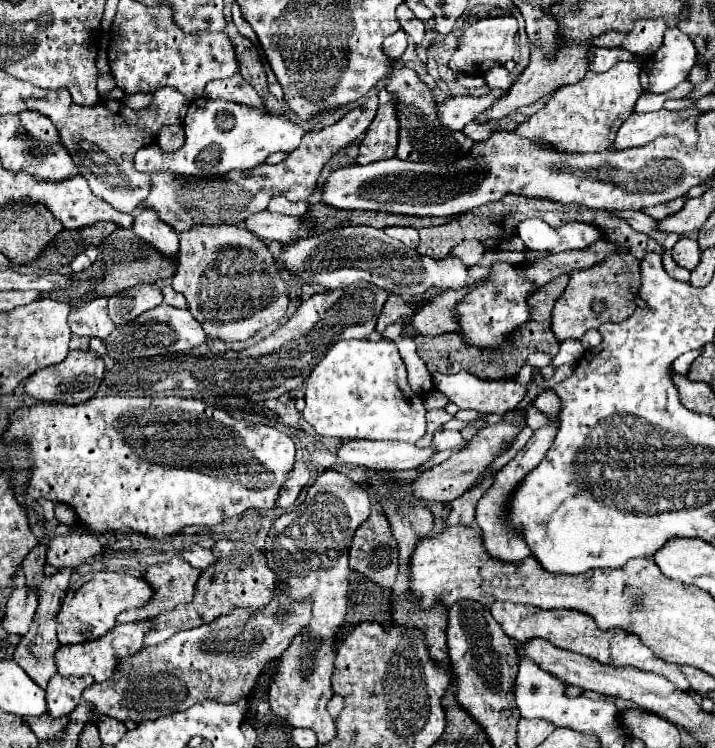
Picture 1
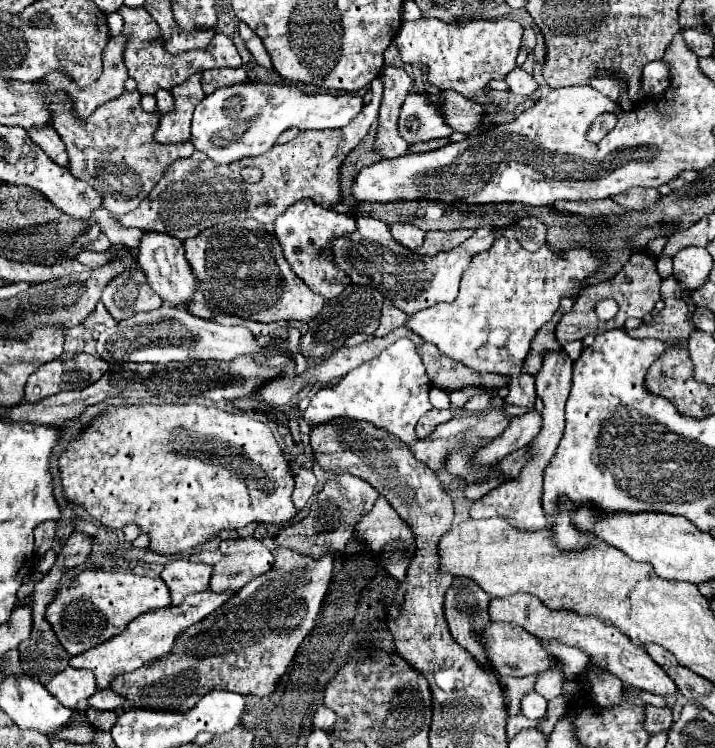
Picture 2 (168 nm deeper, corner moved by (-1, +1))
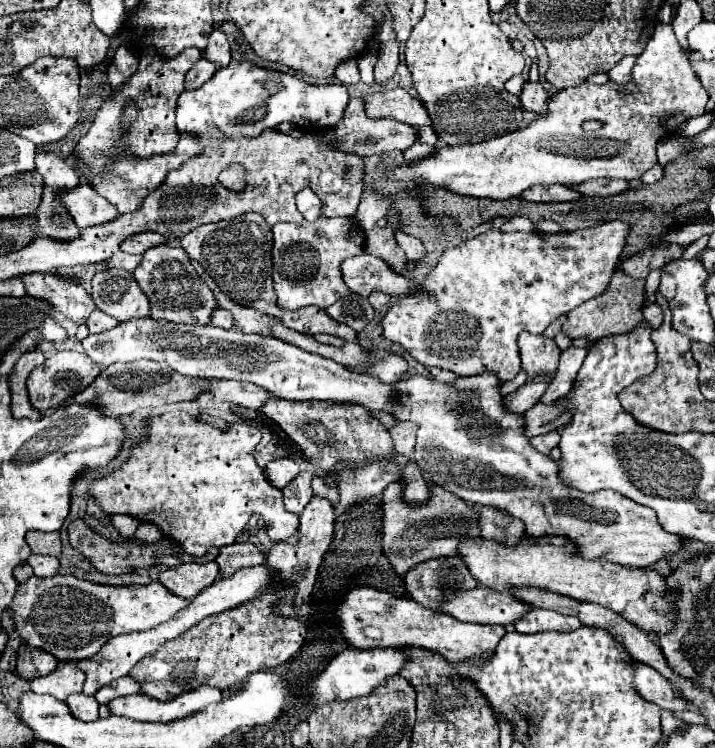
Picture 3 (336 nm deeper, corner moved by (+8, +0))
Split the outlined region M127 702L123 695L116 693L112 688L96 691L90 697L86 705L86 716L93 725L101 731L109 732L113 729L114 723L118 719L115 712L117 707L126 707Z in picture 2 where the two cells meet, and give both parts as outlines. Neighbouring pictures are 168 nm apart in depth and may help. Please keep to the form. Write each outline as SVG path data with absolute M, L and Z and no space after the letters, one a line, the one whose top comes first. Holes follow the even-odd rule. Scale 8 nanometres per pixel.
M112 688L96 691L86 704L94 706L94 709L115 711L117 707L126 707L127 702L123 695L116 693Z
M89 704L84 705L86 709L86 716L89 718L93 725L101 731L109 732L113 729L114 723L118 719L118 715L115 711L105 711L94 709L94 706Z

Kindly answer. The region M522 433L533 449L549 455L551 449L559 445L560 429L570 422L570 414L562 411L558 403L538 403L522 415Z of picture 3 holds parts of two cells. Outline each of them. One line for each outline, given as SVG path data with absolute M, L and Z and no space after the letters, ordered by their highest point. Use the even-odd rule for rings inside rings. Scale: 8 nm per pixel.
M538 403L526 410L522 415L524 425L522 433L527 439L548 434L553 430L562 429L570 422L570 414L562 411L558 403Z
M553 430L552 432L548 432L548 434L530 438L529 444L540 454L549 455L551 449L559 445L559 441L560 431Z

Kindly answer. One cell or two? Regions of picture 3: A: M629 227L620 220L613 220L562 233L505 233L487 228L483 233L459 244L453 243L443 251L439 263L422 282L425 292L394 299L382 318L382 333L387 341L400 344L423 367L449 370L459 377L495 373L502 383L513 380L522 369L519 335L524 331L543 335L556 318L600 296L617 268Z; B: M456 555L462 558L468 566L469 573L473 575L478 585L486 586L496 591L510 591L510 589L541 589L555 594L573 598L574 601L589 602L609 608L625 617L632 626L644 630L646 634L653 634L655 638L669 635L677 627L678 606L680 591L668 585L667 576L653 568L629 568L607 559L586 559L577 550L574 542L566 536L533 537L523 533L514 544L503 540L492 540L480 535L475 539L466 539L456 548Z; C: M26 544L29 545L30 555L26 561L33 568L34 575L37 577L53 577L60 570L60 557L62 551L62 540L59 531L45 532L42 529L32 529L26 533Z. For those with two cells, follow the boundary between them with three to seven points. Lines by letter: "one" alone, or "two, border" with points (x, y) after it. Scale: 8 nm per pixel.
A: one
B: one
C: two, border (30, 553), (43, 553), (57, 557)

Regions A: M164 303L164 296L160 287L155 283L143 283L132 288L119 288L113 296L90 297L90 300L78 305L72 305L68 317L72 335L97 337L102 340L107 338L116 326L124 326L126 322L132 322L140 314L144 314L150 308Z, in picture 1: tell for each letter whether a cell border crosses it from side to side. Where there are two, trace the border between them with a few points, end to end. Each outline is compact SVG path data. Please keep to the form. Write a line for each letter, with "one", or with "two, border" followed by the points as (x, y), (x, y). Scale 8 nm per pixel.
A: two, border (108, 297), (107, 314), (109, 320), (115, 326)

